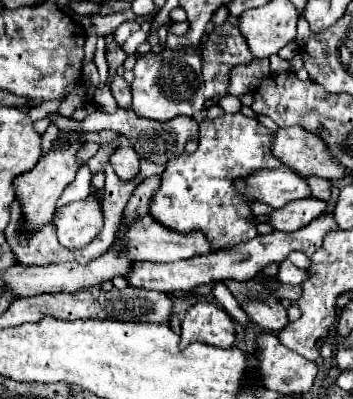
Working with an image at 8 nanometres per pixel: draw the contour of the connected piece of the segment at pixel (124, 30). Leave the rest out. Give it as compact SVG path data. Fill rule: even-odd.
M126 21L126 23L122 23L118 29L116 29L116 41L118 41L118 45L122 45L122 41L126 41L134 31L138 31L140 29L140 23L136 23L136 21Z

